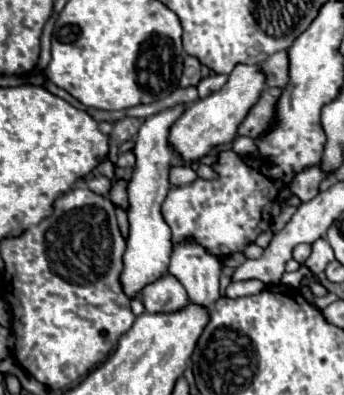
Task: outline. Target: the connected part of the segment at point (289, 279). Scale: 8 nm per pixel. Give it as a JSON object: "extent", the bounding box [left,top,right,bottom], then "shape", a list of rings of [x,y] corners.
{"extent":[281,264,321,288],"shape":[[[301,264],[299,270],[295,272],[285,272],[281,278],[281,284],[297,288],[303,277],[307,277],[316,283],[321,283],[317,276],[312,274],[304,264]]]}

